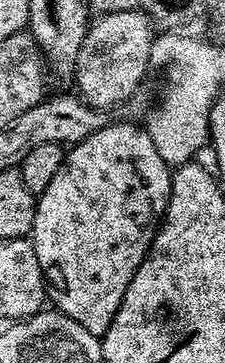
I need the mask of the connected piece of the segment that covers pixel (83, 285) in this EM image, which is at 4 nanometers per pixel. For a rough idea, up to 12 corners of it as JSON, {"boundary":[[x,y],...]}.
{"boundary":[[110,121],[37,196],[49,302],[105,335],[172,168]]}

